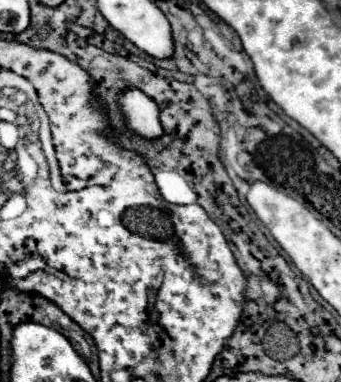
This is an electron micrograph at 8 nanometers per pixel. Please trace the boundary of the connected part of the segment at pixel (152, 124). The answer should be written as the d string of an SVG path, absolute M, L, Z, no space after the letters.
M124 89L118 95L118 105L130 133L140 135L148 141L156 141L162 137L164 129L160 123L158 105L146 93L142 93L140 89Z

